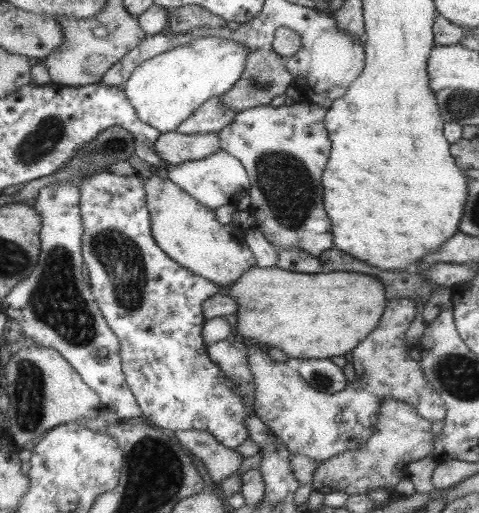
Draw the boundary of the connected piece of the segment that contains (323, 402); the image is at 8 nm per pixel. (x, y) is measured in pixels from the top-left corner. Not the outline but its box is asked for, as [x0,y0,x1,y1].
[246,298,446,464]

